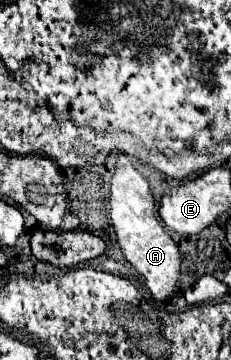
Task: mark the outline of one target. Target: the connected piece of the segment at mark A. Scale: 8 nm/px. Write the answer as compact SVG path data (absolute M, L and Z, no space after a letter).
M120 155L116 173L110 181L110 219L118 237L118 243L132 263L132 267L146 279L146 285L156 301L166 301L174 295L180 279L182 255L172 237L164 231L160 219L156 219L156 203L150 193L148 181L134 169L128 155Z

